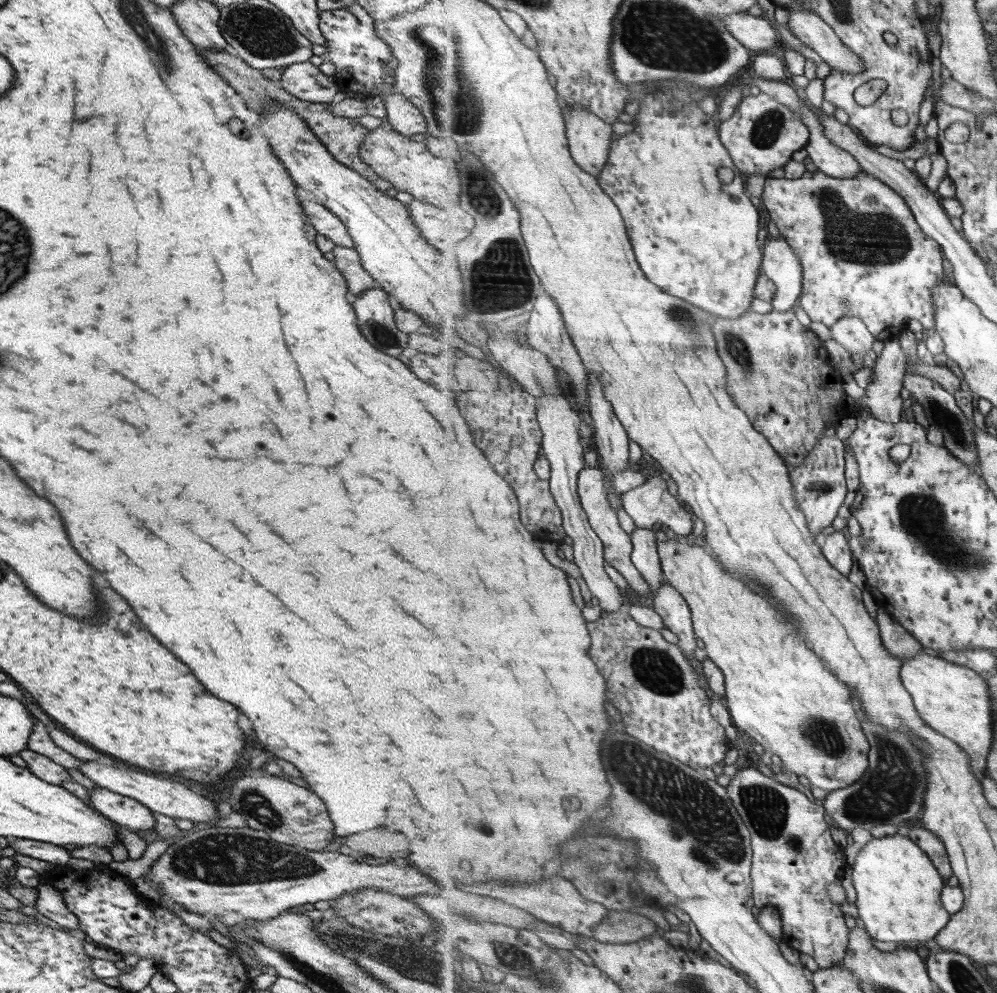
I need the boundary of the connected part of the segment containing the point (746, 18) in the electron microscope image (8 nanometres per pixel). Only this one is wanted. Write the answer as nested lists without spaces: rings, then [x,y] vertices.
[[[741,12],[727,14],[723,18],[723,23],[741,41],[741,44],[754,53],[780,46],[779,33],[765,16],[751,16]]]

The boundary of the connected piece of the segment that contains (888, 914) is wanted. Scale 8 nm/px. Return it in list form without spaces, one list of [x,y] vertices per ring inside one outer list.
[[[886,836],[874,838],[859,851],[852,869],[852,882],[857,892],[855,905],[859,918],[873,939],[883,942],[896,942],[906,945],[926,943],[933,940],[951,922],[952,914],[942,901],[946,879],[939,872],[931,857],[911,837]]]

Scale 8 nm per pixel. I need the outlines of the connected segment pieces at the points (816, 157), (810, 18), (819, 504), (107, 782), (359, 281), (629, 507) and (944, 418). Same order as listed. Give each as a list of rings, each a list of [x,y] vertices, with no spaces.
[[[809,106],[803,107],[801,109],[802,120],[804,124],[810,129],[810,142],[806,146],[806,150],[811,157],[813,163],[815,163],[821,172],[826,172],[829,176],[837,179],[849,179],[853,176],[857,176],[862,171],[861,163],[851,154],[847,152],[844,148],[836,145],[826,134],[821,120],[818,116],[813,114],[809,110]]]
[[[800,4],[786,7],[789,12],[787,26],[793,34],[819,55],[836,71],[859,74],[865,72],[865,64],[843,44],[835,29],[812,10]]]
[[[824,436],[820,443],[812,448],[805,462],[793,467],[790,472],[799,506],[807,515],[807,526],[815,534],[815,537],[823,528],[832,526],[841,507],[851,497],[849,488],[847,488],[843,457],[842,441],[835,436]]]
[[[80,760],[77,769],[83,773],[91,782],[98,787],[105,788],[111,792],[116,792],[121,796],[139,802],[145,808],[157,814],[163,814],[169,818],[183,818],[189,822],[209,822],[215,820],[217,810],[215,805],[203,796],[193,793],[177,780],[167,778],[165,780],[155,777],[152,774],[139,773],[131,770],[124,770],[121,767],[115,768],[110,764],[106,764],[106,760],[83,761]]]
[[[334,245],[331,254],[333,254],[333,266],[345,279],[350,296],[358,295],[360,292],[376,286],[372,277],[361,268],[355,249]]]
[[[650,469],[650,477],[637,488],[624,493],[622,500],[625,510],[633,517],[637,528],[653,529],[661,524],[671,530],[671,532],[687,537],[693,532],[693,522],[695,517],[687,510],[685,503],[678,497],[669,492],[669,486],[661,474],[661,470]]]
[[[906,373],[904,388],[908,389],[912,398],[923,406],[924,414],[928,419],[929,425],[943,432],[945,437],[944,446],[961,460],[961,462],[973,464],[974,467],[978,468],[980,456],[974,433],[974,425],[969,423],[967,416],[963,414],[963,410],[957,406],[955,396],[940,382],[919,373]]]

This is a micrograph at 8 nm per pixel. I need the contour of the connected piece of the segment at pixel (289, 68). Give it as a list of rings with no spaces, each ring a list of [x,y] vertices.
[[[308,61],[287,65],[277,84],[291,96],[310,103],[329,104],[338,91],[334,78],[321,74]]]

